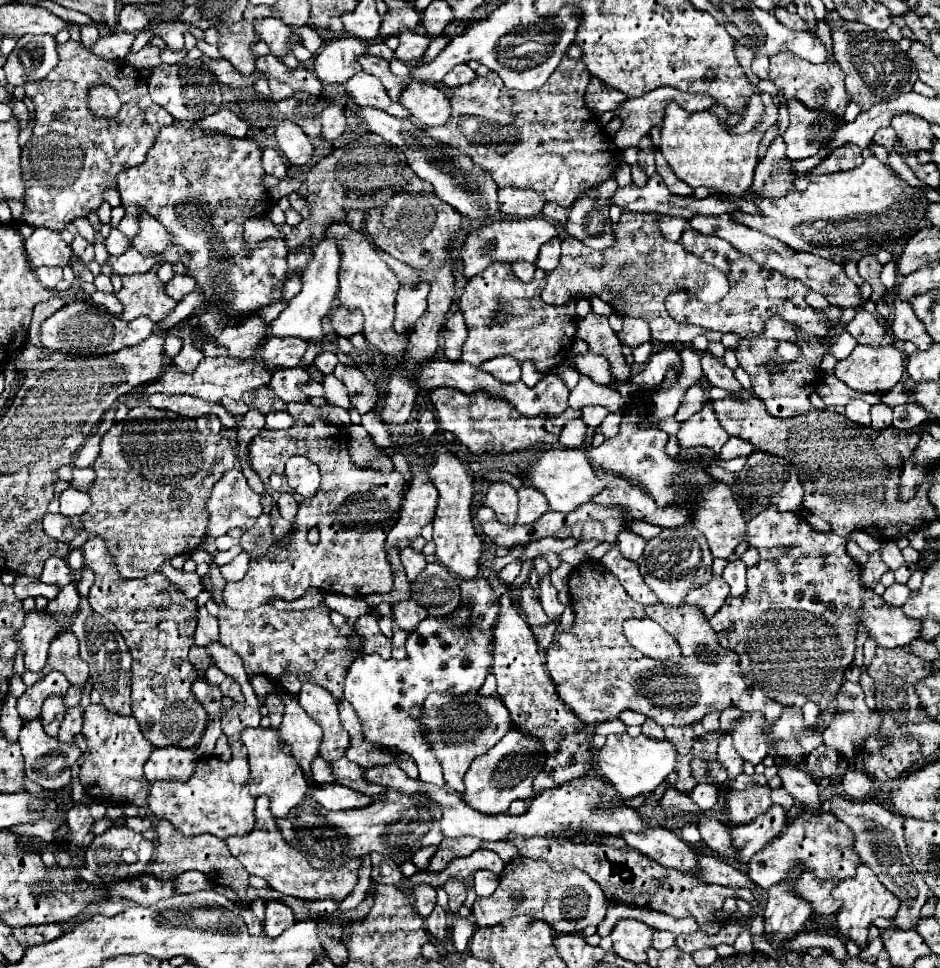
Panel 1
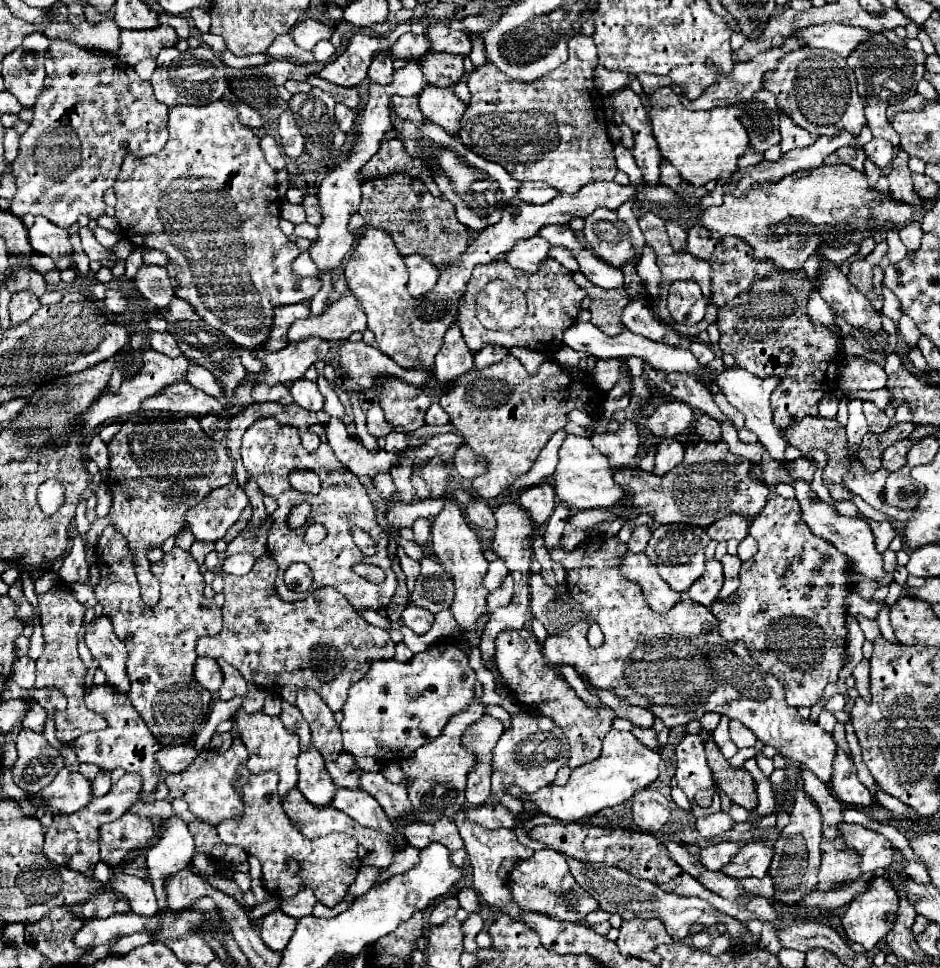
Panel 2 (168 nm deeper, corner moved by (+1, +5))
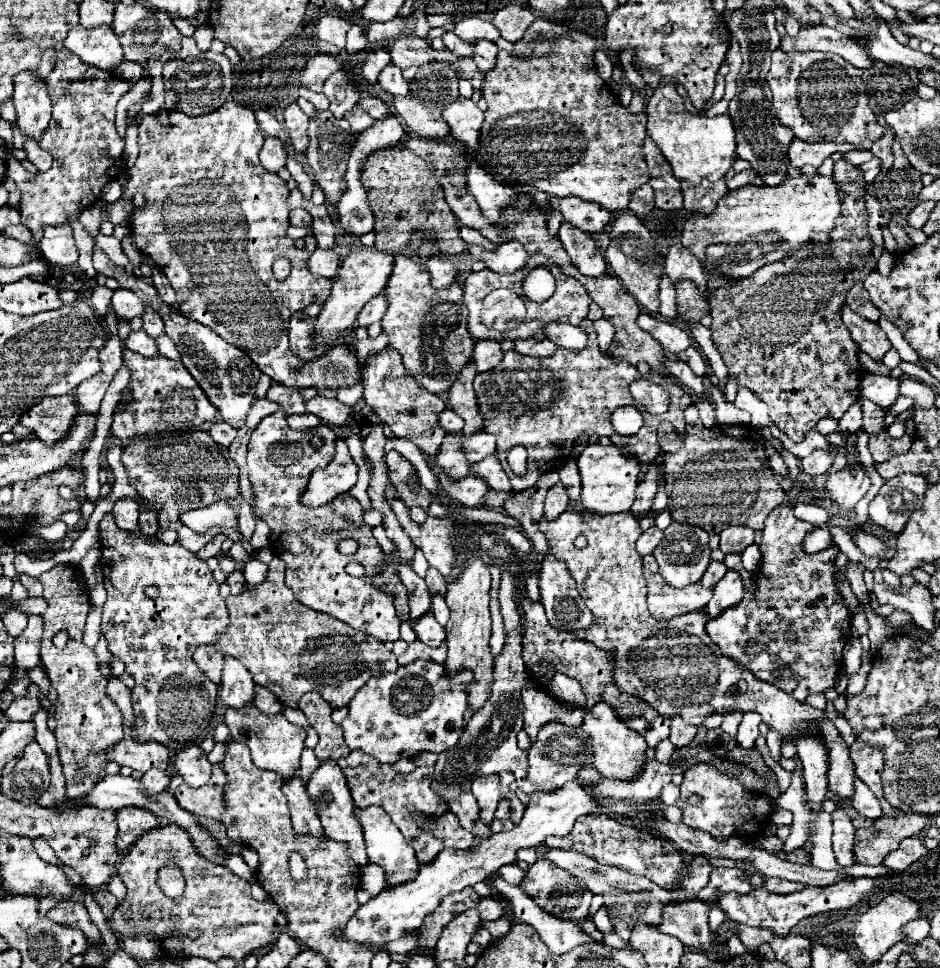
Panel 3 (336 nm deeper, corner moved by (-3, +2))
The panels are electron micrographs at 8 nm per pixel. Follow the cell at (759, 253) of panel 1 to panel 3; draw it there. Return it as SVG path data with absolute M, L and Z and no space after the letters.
M848 305L842 307L842 321L850 329L852 341L860 347L862 353L870 355L876 363L882 363L882 357L888 349L892 349L886 333L880 329L878 323L862 319L858 313L850 311Z

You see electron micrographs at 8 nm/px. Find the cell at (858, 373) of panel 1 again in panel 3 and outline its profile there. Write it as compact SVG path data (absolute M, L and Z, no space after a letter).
M866 373L860 381L860 395L874 401L882 409L890 409L896 401L900 381L894 377L884 377L884 375L872 375Z

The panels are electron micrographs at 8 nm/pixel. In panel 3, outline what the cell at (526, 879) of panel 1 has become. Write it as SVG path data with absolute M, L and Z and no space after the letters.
M538 859L534 865L528 867L528 875L522 881L522 889L536 901L536 905L546 909L554 917L566 917L570 921L582 921L588 917L592 893L584 889L584 885L576 881L576 877L572 877L568 871L560 869L548 859Z

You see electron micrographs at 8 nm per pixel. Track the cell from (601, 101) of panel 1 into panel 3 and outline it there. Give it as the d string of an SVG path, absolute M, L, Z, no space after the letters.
M648 137L644 139L644 155L650 167L650 185L654 187L656 193L656 207L664 211L680 211L682 209L680 181L672 177L672 167L668 165L668 161L664 161L664 155L660 153L660 149L652 145L652 141L648 141Z

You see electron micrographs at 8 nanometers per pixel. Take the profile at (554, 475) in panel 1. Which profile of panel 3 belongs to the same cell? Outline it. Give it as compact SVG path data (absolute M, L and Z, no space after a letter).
M586 445L578 457L578 469L582 475L582 505L584 509L600 515L630 511L636 497L636 487L642 477L640 461L626 457L616 445Z

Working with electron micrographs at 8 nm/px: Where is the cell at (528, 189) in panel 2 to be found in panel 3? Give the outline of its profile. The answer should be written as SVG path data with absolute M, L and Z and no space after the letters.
M550 197L552 207L562 211L564 221L570 221L572 225L576 225L578 229L582 229L584 233L600 233L608 227L608 223L614 219L614 213L604 209L602 205L584 201L584 199L556 199Z

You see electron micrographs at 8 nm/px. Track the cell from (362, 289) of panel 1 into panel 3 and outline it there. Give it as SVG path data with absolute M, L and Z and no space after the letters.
M396 255L396 269L386 285L386 293L388 293L388 311L384 313L384 319L382 319L382 325L384 325L384 331L388 333L390 337L390 347L394 347L402 359L404 359L404 367L408 373L412 373L412 377L424 385L430 393L436 393L436 395L442 395L446 393L458 379L460 371L464 369L464 365L468 365L468 361L472 359L472 353L474 353L474 339L472 335L468 333L468 310L463 301L460 302L460 293L463 291L462 286L457 282L449 286L456 289L456 303L444 302L442 297L442 291L434 289L430 285L430 273L426 269L426 263L418 257L406 257L406 255Z

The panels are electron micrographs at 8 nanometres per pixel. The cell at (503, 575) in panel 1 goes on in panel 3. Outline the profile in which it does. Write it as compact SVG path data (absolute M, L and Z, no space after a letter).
M414 661L410 665L398 667L396 673L378 673L356 693L352 705L348 705L350 713L342 721L344 739L350 749L360 749L380 763L396 763L398 759L414 757L422 751L442 753L454 747L462 735L462 717L468 707L466 703L466 685L472 681L472 673L462 671L456 677L448 677L442 665L430 661Z

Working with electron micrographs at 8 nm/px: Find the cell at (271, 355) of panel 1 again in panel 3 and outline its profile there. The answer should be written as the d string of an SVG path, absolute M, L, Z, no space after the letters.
M384 291L380 295L376 295L372 301L368 301L368 305L364 305L364 309L360 311L360 317L356 319L358 325L372 325L374 321L380 321L382 315L388 309L388 299L384 295Z

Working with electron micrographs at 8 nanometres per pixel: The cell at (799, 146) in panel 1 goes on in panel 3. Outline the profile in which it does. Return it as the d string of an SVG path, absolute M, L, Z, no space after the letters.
M794 139L788 151L790 157L790 165L796 169L802 169L804 165L812 165L812 167L820 167L824 163L826 157L830 157L832 153L846 153L850 151L850 145L836 145L836 143L804 143L800 139Z

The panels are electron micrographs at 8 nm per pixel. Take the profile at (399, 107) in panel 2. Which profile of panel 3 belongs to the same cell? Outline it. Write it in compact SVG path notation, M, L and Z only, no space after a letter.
M430 63L418 69L416 77L410 81L412 95L394 97L396 115L404 121L404 125L418 137L446 137L450 135L450 127L442 117L442 111L448 103L452 103L458 93L458 71L450 63Z

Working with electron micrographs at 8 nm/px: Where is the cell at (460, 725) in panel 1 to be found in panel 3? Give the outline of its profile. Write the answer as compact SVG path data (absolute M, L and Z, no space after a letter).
M498 775L492 777L480 777L476 781L472 781L472 793L478 799L480 805L480 819L484 821L484 825L490 825L500 801L500 783L498 783Z

